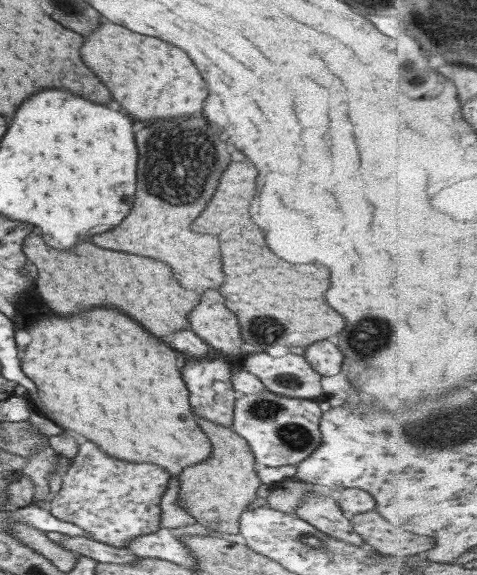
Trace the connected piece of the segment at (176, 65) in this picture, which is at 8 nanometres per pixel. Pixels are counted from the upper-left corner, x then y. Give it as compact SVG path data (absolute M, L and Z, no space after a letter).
M102 24L82 46L82 60L108 86L118 100L138 120L162 120L192 116L202 112L208 96L206 82L180 48L152 36L140 36L116 24Z

